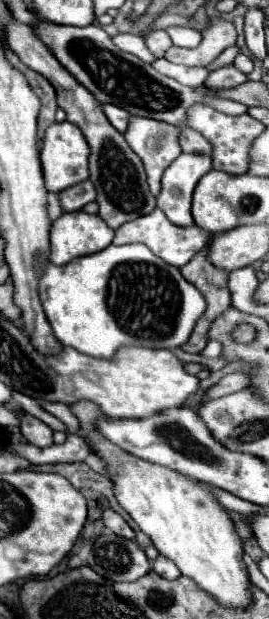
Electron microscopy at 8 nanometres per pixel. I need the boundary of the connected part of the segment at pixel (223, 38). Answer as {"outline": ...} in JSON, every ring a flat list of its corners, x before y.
{"outline":[[211,16,209,26,203,28,201,36,203,36,203,40,197,48,171,46,167,50,167,60,173,62,173,64,183,64,183,66,207,66,225,48,235,44,237,30,235,30,233,22,229,22,221,16]]}

